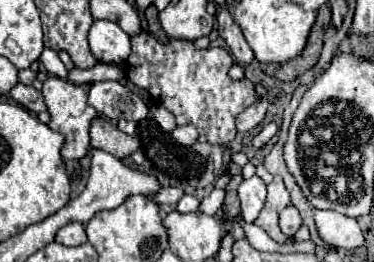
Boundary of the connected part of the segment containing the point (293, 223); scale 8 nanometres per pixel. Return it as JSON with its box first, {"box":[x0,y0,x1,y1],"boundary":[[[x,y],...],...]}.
{"box":[279,205,303,237],"boundary":[[[293,205],[285,207],[281,217],[279,217],[279,225],[281,225],[281,231],[285,237],[293,237],[297,233],[297,229],[303,225],[299,211]]]}

